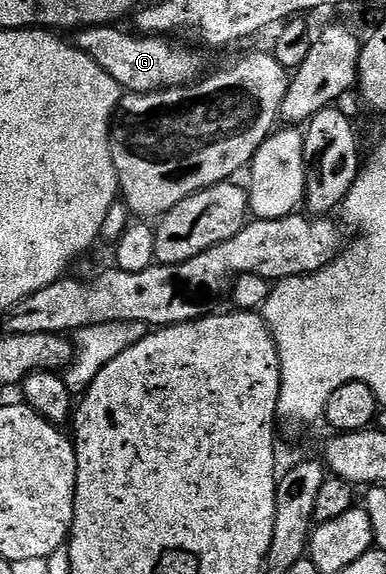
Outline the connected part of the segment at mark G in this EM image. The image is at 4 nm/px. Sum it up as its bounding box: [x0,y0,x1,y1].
[72,24,203,94]

